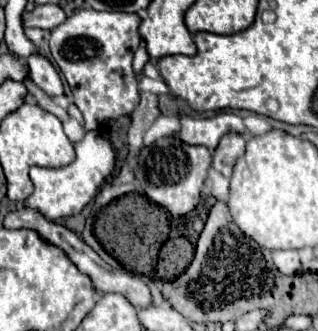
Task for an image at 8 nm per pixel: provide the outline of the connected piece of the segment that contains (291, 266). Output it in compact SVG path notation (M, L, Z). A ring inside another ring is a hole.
M272 251L272 261L280 269L280 273L284 273L284 275L292 275L292 273L302 271L298 251Z

